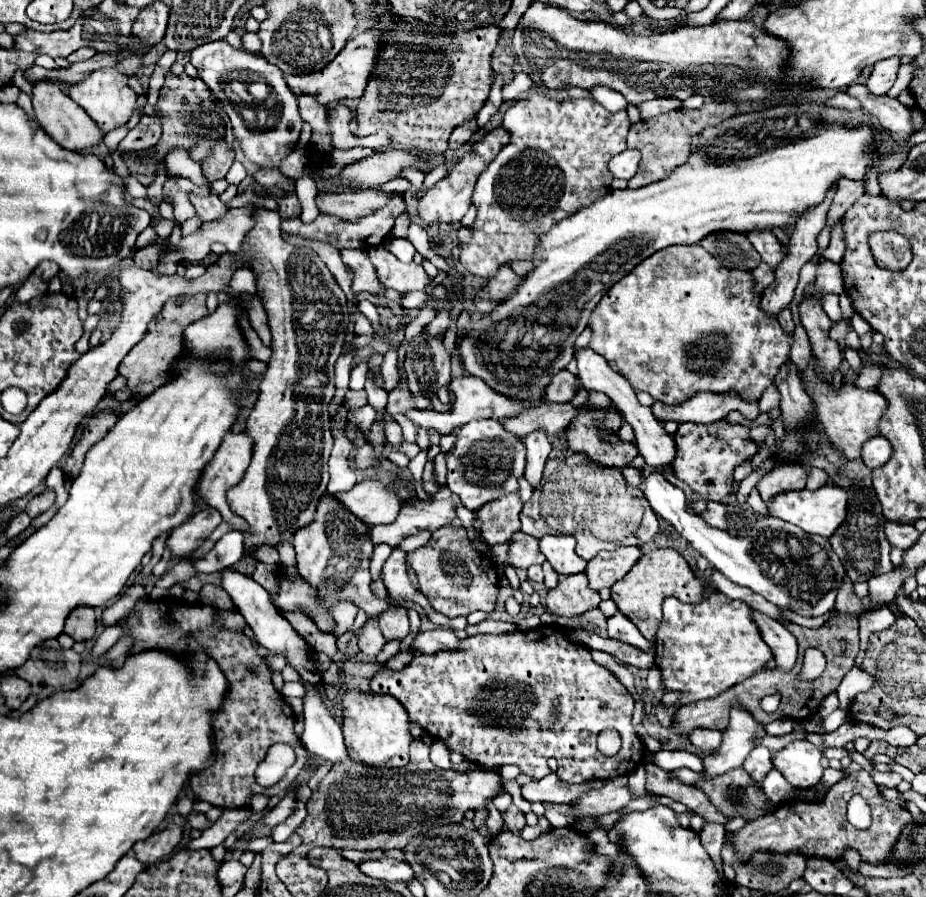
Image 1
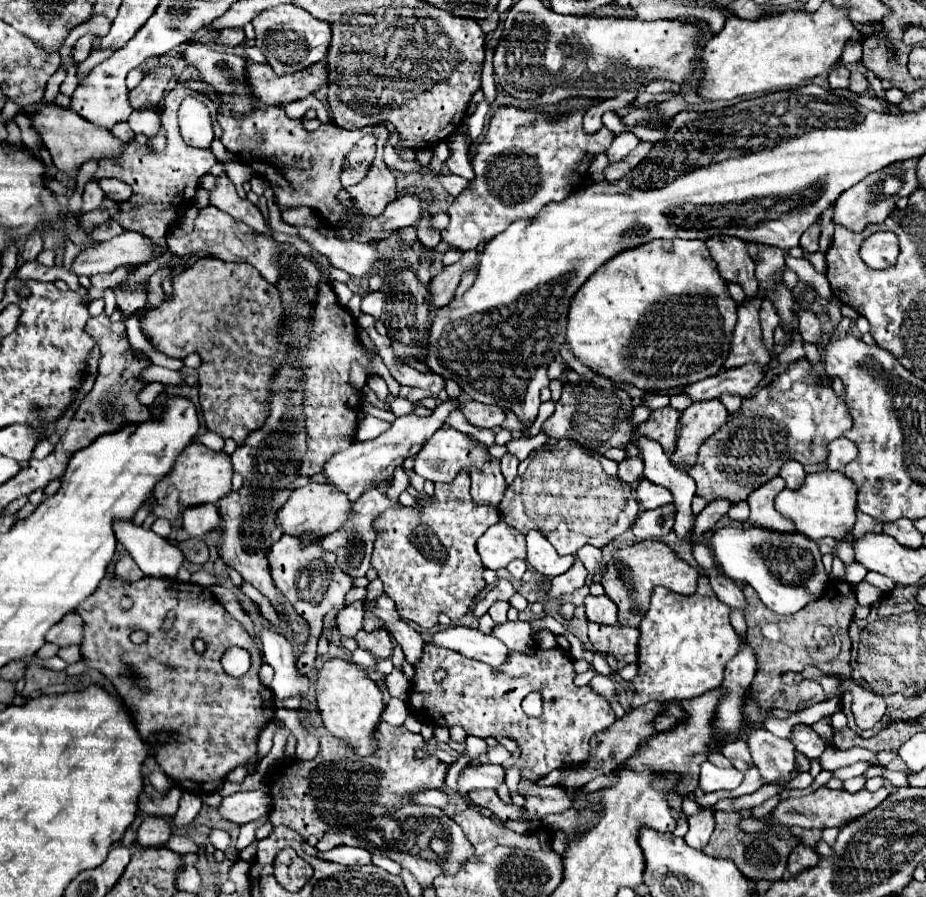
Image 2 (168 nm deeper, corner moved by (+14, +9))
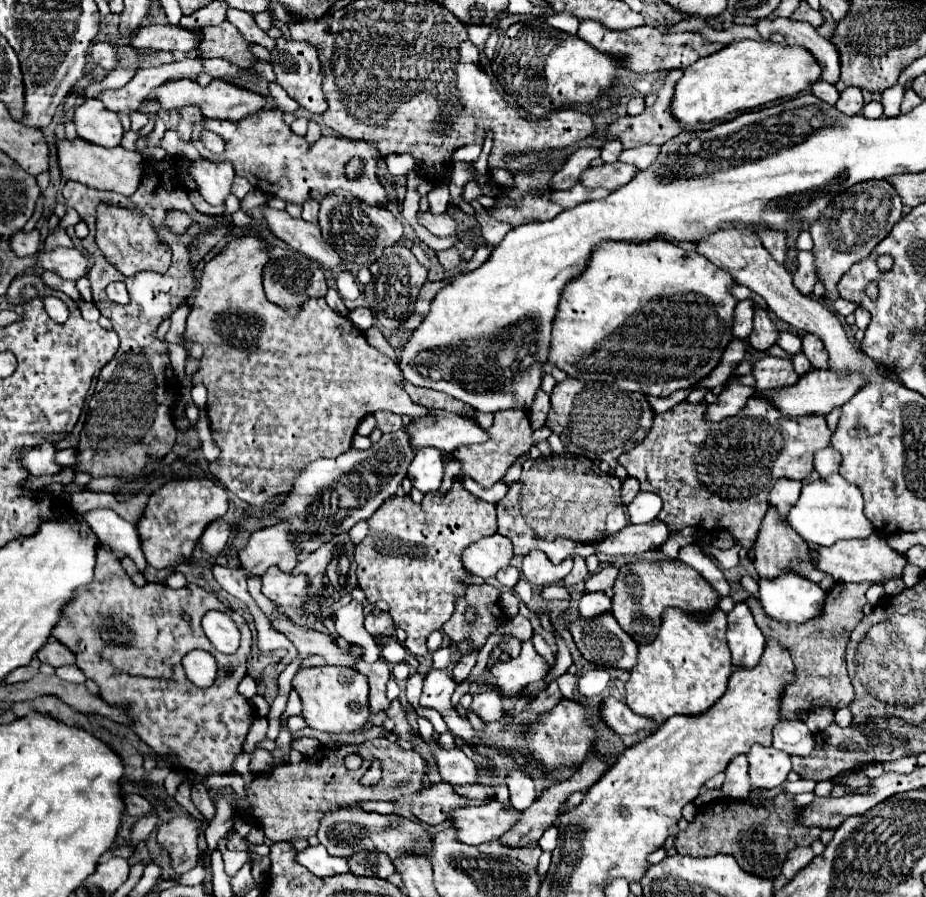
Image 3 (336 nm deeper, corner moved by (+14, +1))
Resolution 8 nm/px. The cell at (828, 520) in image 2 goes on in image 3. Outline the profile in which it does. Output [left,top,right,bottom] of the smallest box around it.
[788,475,874,545]

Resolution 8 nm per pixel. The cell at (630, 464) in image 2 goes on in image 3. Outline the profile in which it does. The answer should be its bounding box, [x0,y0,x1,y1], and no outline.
[622,477,640,505]

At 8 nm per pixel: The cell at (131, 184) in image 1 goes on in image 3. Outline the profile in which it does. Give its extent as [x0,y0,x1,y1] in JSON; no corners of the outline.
[10,230,40,257]

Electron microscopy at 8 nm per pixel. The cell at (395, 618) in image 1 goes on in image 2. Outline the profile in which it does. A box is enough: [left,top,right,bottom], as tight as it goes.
[354,629,392,659]

